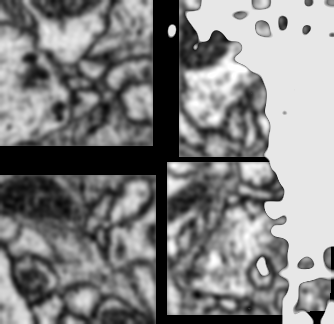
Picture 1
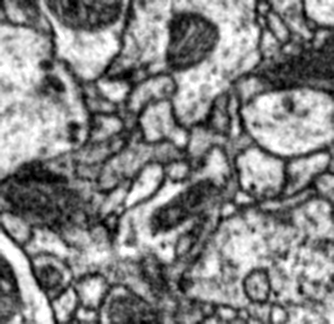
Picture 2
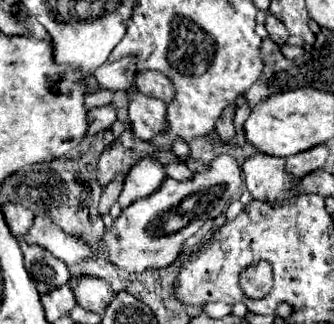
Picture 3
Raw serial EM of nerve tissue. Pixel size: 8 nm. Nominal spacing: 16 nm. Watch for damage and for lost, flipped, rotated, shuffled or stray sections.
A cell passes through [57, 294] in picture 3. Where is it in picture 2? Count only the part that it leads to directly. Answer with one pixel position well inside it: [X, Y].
[64, 308]

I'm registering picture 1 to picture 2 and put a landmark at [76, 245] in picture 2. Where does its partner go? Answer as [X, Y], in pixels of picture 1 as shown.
[64, 252]

